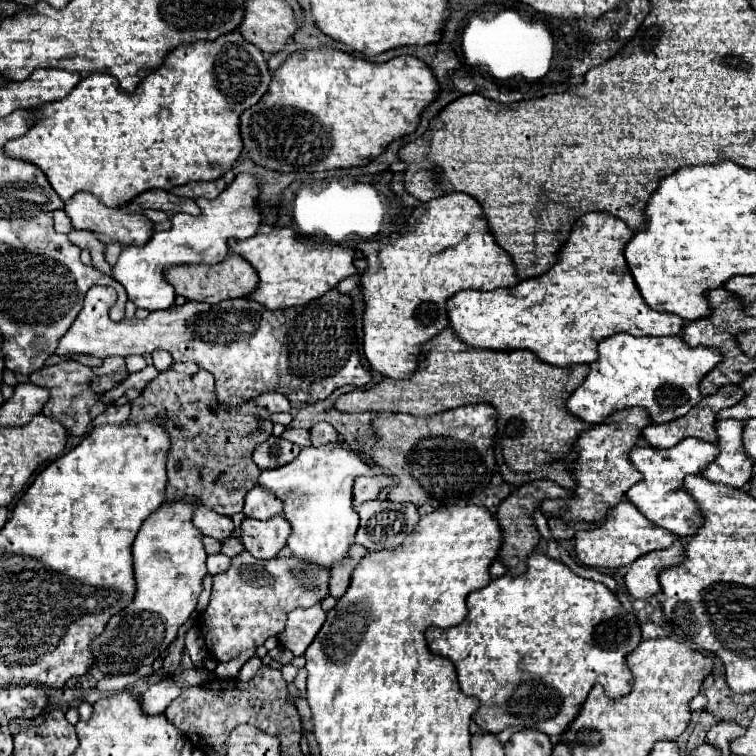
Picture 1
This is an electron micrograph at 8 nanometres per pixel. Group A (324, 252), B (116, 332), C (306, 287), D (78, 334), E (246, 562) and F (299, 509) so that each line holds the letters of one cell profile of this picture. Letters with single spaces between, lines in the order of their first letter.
A C
B D
E
F

